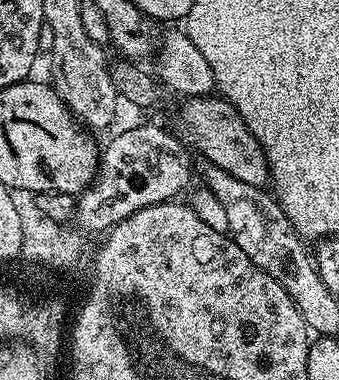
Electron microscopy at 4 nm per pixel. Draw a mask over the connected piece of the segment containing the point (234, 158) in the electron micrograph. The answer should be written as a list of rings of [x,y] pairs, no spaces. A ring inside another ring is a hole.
[[[217,94],[191,96],[180,101],[181,124],[185,127],[188,143],[198,148],[200,155],[225,170],[231,177],[251,186],[264,189],[270,183],[269,163],[259,142],[247,130],[247,124],[229,101]]]

